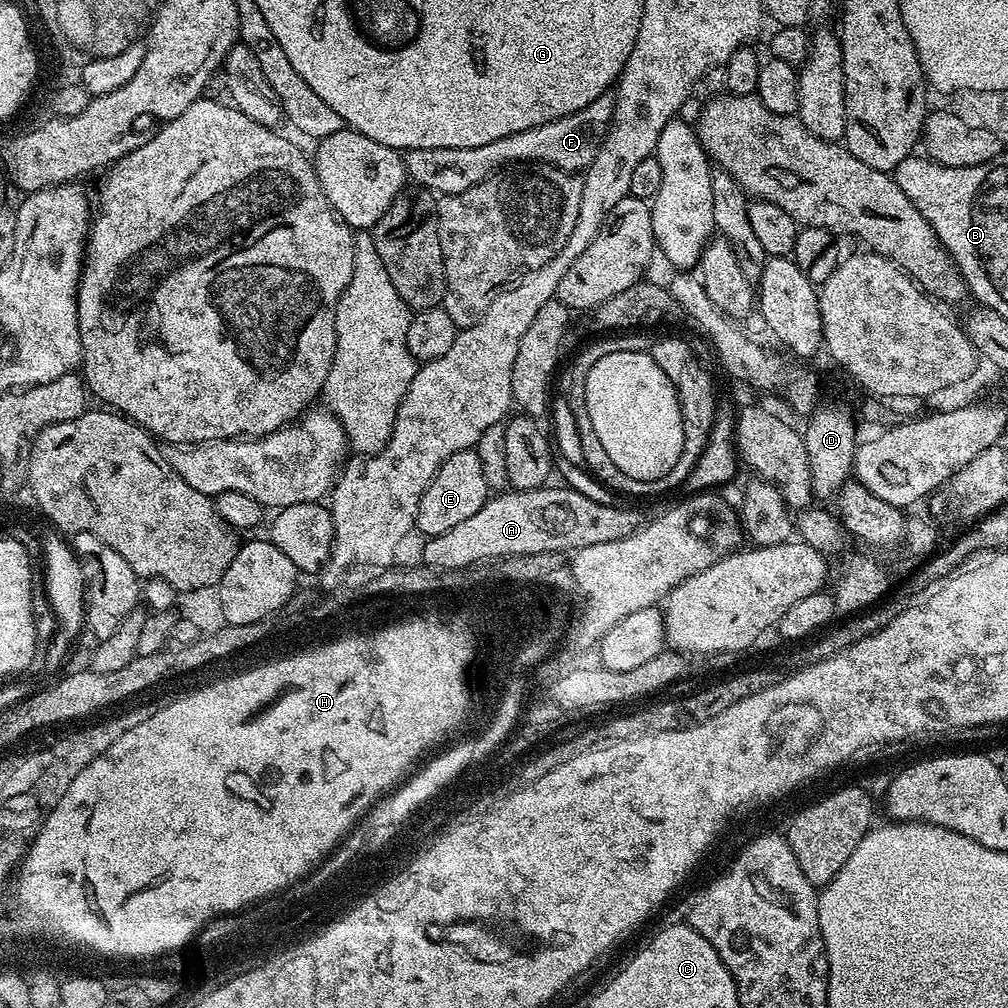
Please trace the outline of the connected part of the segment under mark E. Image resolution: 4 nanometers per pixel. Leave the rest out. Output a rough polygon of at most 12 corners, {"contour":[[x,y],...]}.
{"contour":[[475,450],[450,454],[418,502],[415,531],[446,534],[489,499]]}

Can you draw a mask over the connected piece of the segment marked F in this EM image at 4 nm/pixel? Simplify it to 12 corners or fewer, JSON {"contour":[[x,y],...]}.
{"contour":[[605,94],[486,142],[410,148],[411,183],[462,194],[519,160],[580,174],[612,124]]}

